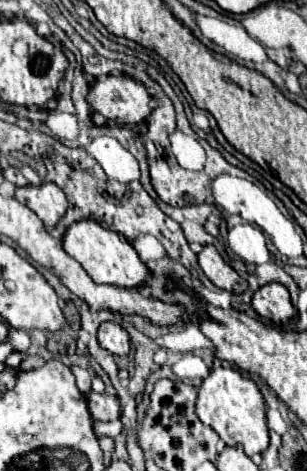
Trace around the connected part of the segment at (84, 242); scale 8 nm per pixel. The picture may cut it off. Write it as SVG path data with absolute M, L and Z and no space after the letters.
M82 219L68 227L68 231L64 233L64 251L84 267L94 283L114 285L122 289L138 289L150 277L150 271L136 249L130 243L122 241L116 231L102 227L94 219Z

